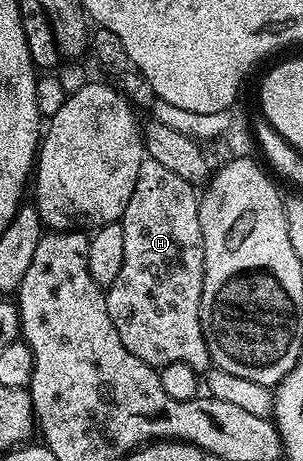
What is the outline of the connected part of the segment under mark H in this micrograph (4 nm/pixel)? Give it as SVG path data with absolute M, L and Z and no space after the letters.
M145 159L138 171L138 183L134 183L134 195L130 195L130 203L126 203L126 211L118 222L122 227L124 254L122 255L122 271L118 271L118 279L114 279L114 283L107 286L106 289L108 314L114 323L114 331L118 331L118 339L122 339L126 351L130 351L130 355L138 355L138 359L142 359L147 365L153 367L163 367L170 363L186 363L197 371L204 371L210 365L206 339L200 322L200 300L202 299L202 283L204 282L204 244L202 243L202 227L198 223L199 210L198 193L194 186L186 183L186 179L174 175L174 171L162 167L162 163L154 163Z

